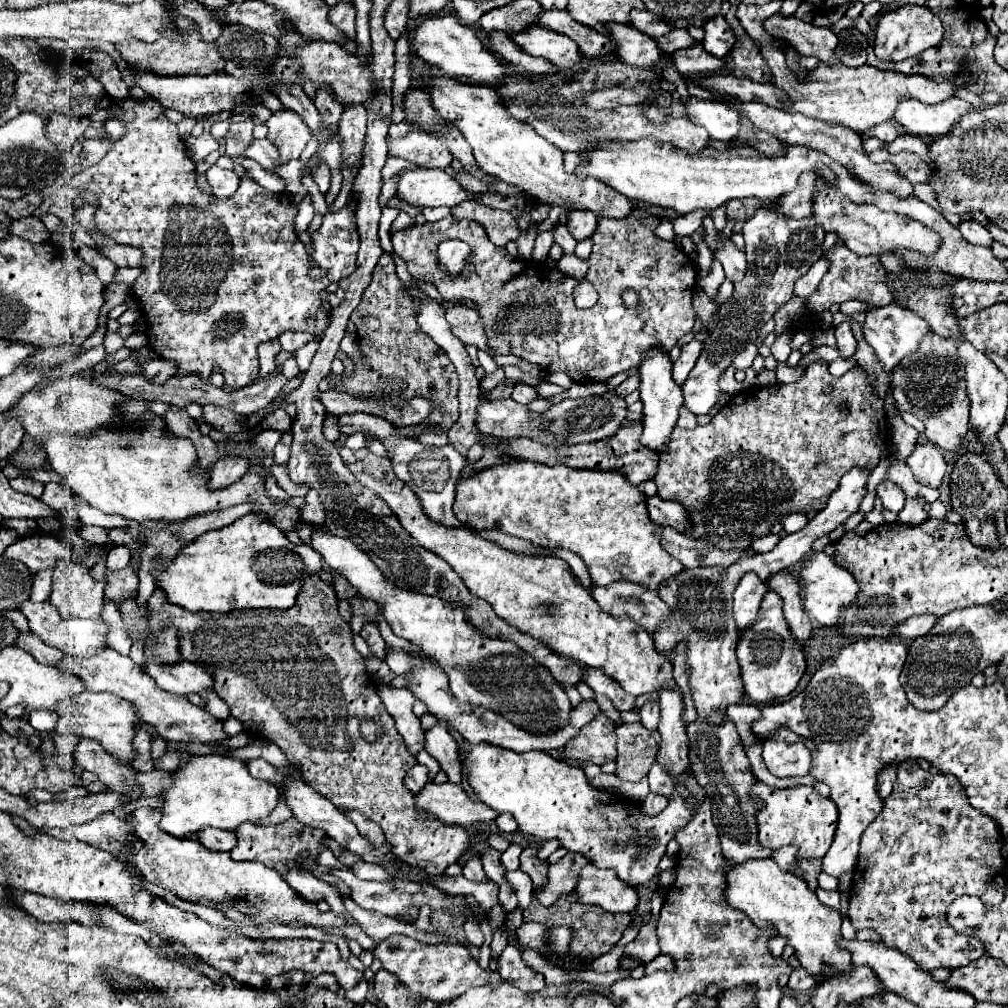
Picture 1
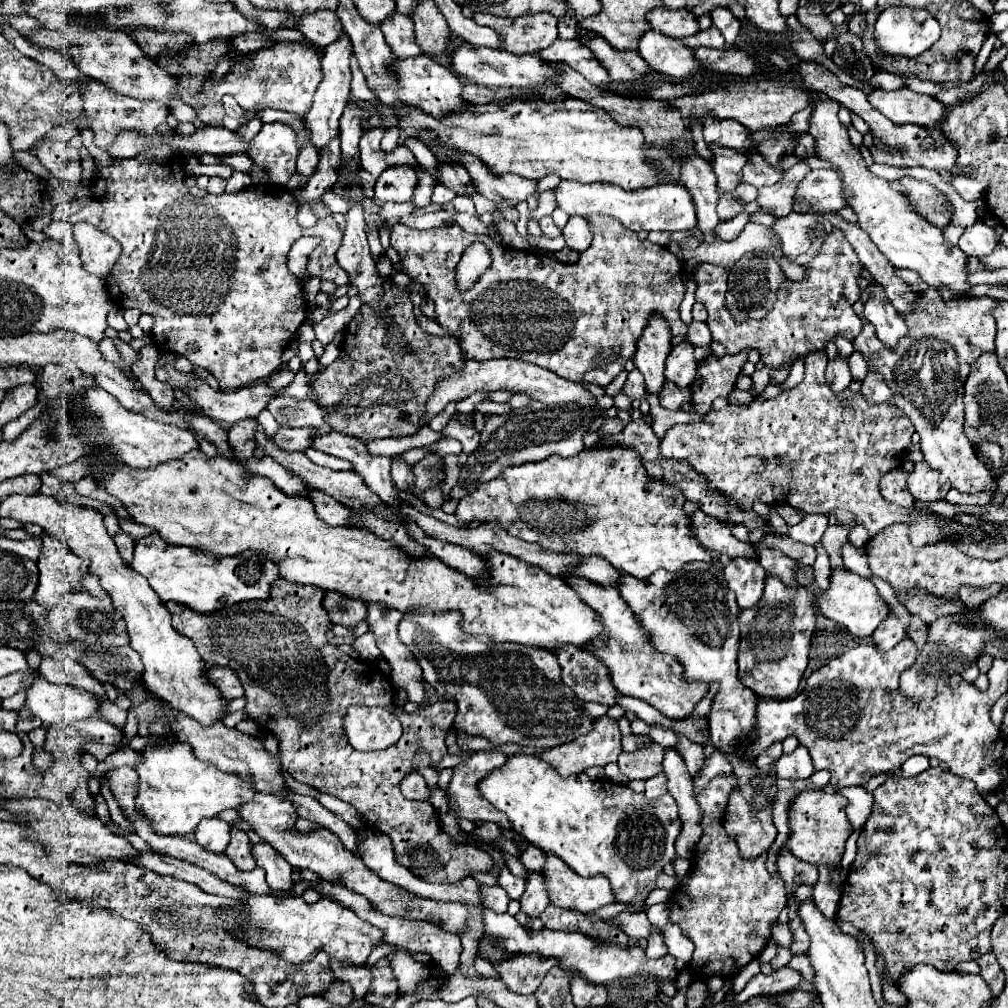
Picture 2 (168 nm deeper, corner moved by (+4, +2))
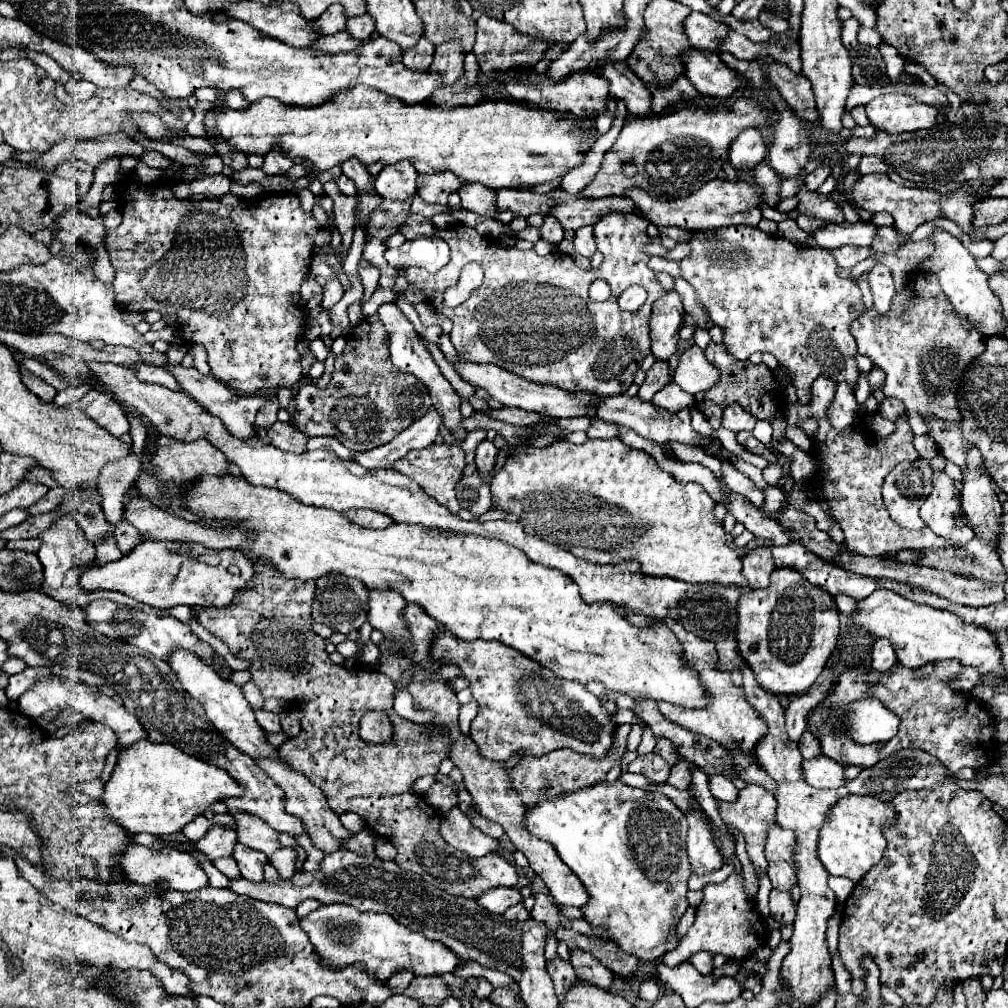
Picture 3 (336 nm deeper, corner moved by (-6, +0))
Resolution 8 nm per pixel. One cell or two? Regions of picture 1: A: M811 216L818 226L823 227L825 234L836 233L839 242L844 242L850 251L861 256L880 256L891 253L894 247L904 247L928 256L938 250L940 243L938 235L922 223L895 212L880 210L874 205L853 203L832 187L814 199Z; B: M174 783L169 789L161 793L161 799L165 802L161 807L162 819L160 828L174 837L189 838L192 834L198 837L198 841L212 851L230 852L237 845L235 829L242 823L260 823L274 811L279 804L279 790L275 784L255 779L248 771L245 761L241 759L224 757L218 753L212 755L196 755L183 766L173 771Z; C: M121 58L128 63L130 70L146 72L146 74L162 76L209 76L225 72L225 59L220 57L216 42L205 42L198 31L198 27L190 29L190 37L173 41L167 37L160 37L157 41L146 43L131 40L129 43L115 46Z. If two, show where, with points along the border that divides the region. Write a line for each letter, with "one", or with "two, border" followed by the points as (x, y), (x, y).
A: one
B: two, border (234, 831), (207, 825), (199, 828), (194, 833)
C: one

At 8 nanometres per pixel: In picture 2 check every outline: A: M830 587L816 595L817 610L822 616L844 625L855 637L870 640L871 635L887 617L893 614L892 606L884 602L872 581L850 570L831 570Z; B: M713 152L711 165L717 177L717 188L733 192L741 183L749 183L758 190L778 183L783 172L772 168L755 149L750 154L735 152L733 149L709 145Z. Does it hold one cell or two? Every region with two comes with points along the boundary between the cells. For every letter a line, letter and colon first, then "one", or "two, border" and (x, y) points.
A: one
B: two, border (749, 154), (745, 165), (741, 169), (741, 182)

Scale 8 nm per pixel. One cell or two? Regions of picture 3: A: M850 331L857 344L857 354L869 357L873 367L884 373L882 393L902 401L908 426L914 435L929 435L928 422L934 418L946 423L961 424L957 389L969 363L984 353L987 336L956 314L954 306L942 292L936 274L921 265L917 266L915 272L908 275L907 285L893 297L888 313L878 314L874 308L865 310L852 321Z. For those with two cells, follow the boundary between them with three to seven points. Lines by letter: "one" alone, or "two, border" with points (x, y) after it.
A: one

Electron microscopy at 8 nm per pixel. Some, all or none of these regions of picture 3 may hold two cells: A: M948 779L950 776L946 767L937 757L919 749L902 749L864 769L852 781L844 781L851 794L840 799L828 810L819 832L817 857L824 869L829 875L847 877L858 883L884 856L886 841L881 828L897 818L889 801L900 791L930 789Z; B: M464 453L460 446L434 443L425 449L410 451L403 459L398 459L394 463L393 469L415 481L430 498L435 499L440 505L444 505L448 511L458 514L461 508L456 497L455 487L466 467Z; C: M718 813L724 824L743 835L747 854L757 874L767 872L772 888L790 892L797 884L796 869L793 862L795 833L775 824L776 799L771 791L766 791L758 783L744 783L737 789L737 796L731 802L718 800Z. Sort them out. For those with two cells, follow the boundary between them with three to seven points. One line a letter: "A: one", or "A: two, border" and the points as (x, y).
A: two, border (851, 794), (874, 796), (888, 802)
B: one
C: two, border (774, 824), (771, 823), (766, 828), (764, 839), (763, 853), (766, 861), (766, 871)

